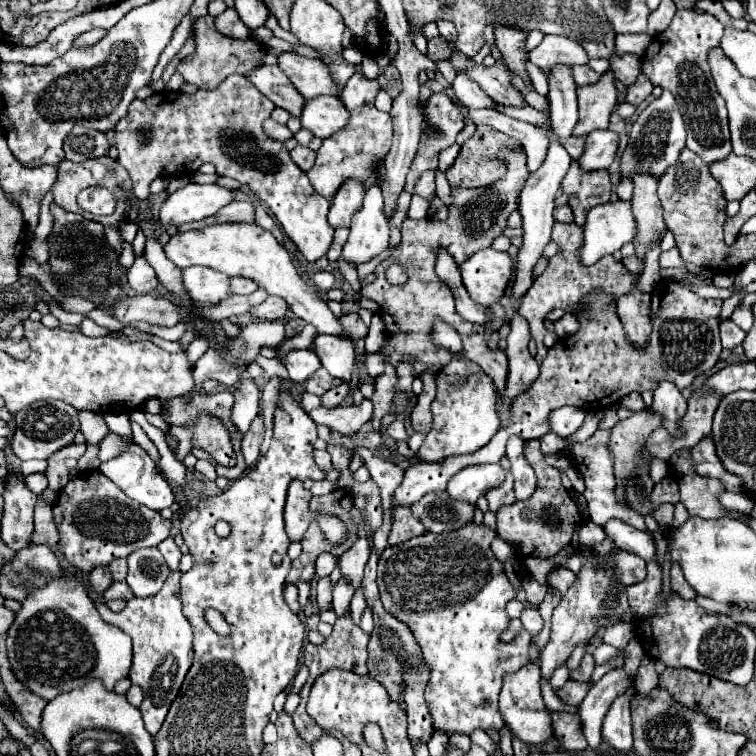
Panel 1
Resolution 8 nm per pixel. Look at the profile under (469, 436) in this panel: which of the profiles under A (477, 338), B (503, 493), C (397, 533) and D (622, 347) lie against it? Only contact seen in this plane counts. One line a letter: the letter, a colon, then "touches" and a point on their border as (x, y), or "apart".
A: touches (484, 371)
B: apart
C: apart
D: touches (459, 454)

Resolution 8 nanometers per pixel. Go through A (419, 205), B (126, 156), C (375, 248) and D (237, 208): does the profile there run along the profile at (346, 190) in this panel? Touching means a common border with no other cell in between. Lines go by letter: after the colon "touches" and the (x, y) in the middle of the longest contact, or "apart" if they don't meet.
A: apart
B: touches (327, 215)
C: touches (357, 209)
D: apart

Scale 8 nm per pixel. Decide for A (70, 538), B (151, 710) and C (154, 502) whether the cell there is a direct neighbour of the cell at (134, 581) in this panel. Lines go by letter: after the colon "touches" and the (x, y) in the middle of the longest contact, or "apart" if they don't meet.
A: touches (141, 548)
B: touches (157, 591)
C: apart

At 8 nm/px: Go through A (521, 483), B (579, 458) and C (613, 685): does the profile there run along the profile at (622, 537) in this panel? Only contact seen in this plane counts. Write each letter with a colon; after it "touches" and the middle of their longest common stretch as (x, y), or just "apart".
A: apart
B: touches (611, 519)
C: apart

